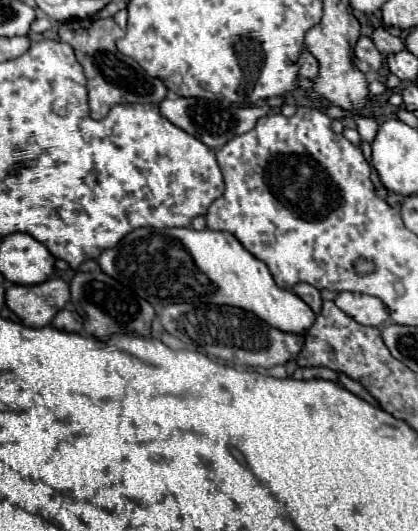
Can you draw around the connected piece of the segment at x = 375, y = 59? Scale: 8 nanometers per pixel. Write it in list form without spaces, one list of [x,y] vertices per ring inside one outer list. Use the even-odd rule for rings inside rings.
[[[361,36],[355,44],[355,66],[367,74],[367,72],[377,72],[381,64],[383,64],[383,58],[375,48],[373,40]]]

